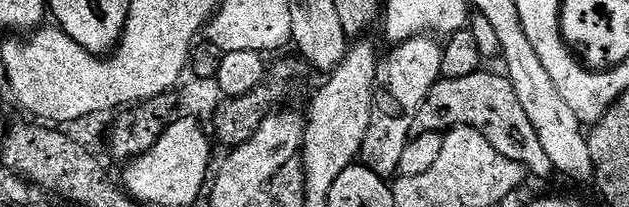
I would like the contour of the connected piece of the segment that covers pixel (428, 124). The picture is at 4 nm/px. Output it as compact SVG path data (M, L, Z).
M480 70L465 78L441 78L436 82L429 90L425 102L419 104L415 115L414 135L420 136L426 132L443 134L452 128L477 130L487 139L489 146L497 150L497 154L505 154L505 158L517 162L539 180L547 180L553 176L549 157L506 75L494 76L491 72Z

